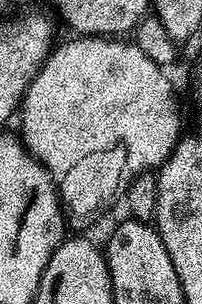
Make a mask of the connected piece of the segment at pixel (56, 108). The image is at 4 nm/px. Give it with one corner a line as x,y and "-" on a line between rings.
72,36
69,42
64,42
55,47
44,62
44,67
34,76
30,88
24,94
24,100
18,111
18,122
20,118
19,137
24,147
46,167
56,183
56,189
60,195
63,209
69,215
76,218
92,218
95,214
103,212
107,206
112,206
116,201
127,195
130,184
139,174
159,171
168,159
174,147
180,142
182,129
180,130
180,110
176,107
176,94
168,83
165,71
146,52
142,52
135,44
128,40
117,40
112,36

